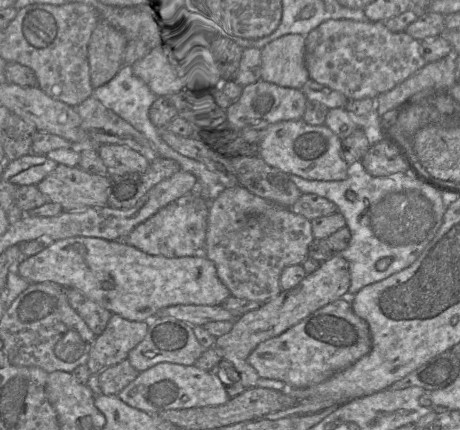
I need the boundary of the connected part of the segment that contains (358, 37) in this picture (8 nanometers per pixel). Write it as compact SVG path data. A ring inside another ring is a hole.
M351 19L327 20L305 36L304 61L311 80L342 93L349 100L376 99L426 64L419 53L419 44L418 40L405 31L391 32L384 22L358 22Z

